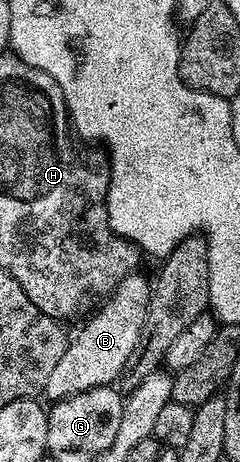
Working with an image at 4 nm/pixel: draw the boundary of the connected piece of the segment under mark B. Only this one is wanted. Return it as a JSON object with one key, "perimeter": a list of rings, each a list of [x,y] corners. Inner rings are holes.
{"perimeter":[[[129,274],[120,280],[116,289],[103,301],[104,306],[77,330],[76,336],[74,332],[69,339],[62,358],[54,366],[54,371],[50,373],[50,378],[46,381],[43,395],[49,396],[49,401],[55,402],[82,394],[86,390],[115,385],[123,377],[124,367],[126,362],[130,362],[130,353],[134,351],[134,346],[138,346],[138,338],[142,334],[142,326],[146,322],[146,310],[151,297],[152,286],[149,277]]]}

